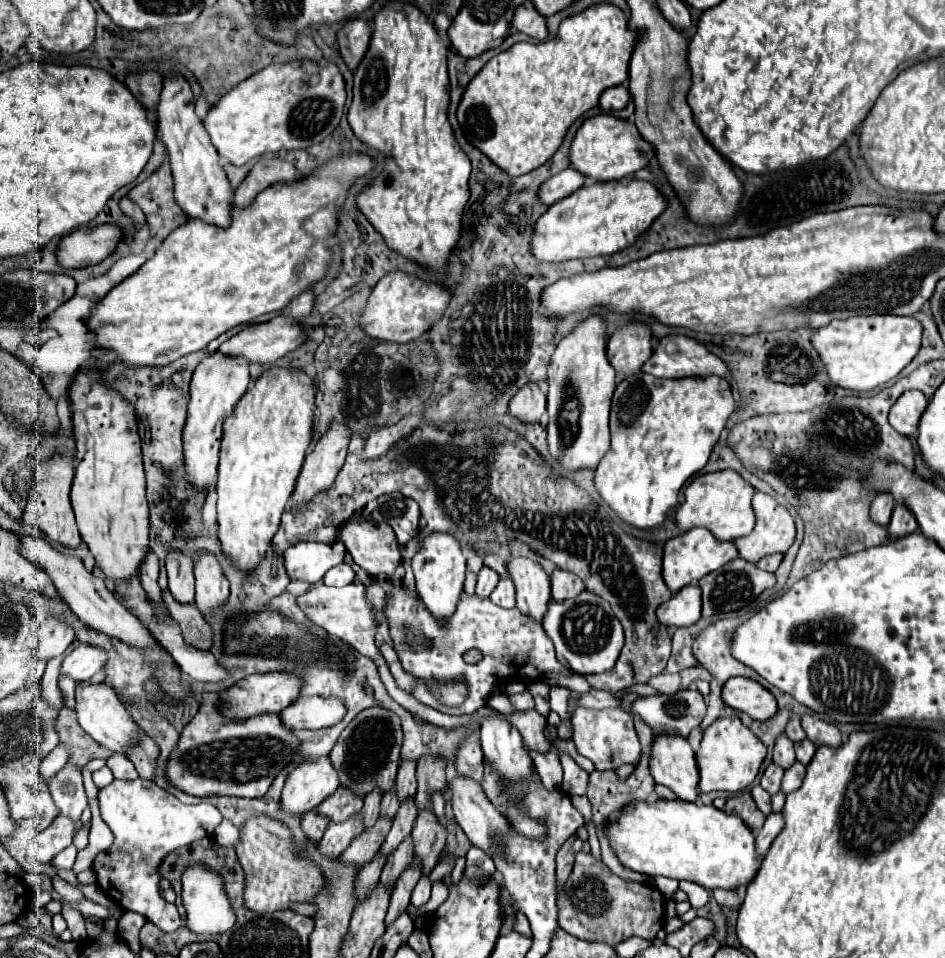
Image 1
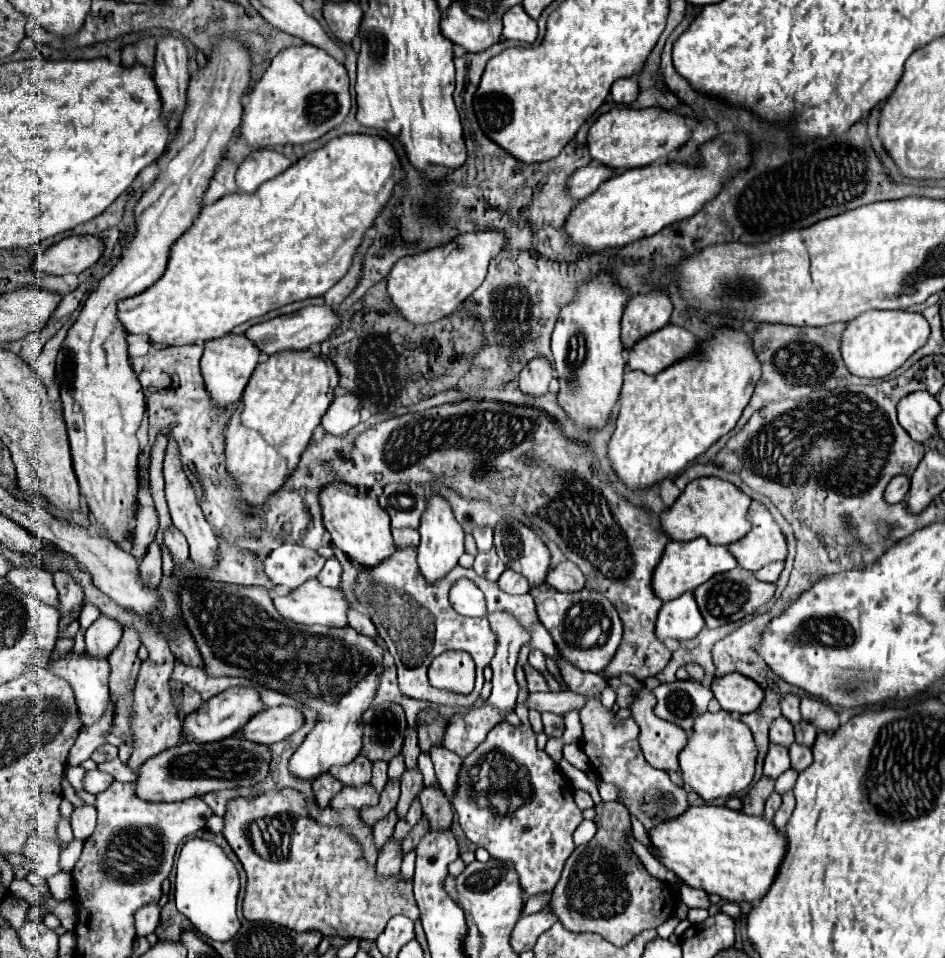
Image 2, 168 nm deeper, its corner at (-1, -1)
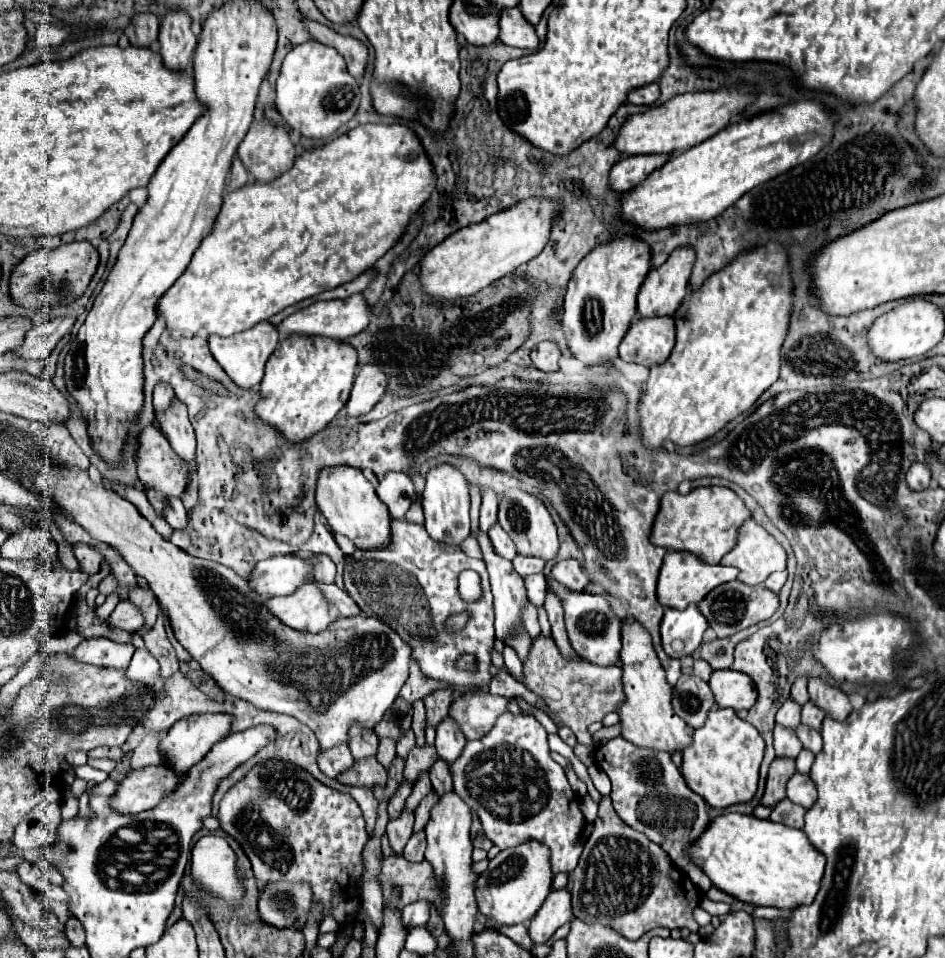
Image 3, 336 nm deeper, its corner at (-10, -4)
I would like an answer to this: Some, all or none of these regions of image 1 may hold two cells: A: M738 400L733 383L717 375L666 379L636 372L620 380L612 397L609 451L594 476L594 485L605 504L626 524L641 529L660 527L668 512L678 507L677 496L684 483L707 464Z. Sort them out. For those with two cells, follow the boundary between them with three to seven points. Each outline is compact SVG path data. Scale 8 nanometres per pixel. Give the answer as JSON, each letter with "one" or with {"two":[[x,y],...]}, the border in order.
{"A":"one"}

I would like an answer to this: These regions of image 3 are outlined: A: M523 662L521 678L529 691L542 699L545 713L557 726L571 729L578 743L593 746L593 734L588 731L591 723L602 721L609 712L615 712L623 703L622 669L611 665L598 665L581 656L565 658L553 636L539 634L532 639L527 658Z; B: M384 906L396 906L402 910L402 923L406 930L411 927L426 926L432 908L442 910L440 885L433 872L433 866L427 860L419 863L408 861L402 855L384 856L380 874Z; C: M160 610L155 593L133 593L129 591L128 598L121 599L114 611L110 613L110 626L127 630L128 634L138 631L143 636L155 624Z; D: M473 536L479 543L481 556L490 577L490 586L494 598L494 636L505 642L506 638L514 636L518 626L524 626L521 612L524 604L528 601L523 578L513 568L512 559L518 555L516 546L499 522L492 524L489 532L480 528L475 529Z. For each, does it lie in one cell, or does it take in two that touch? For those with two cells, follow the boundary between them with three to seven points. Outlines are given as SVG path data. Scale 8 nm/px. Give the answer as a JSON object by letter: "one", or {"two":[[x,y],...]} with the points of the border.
{"A":"one","B":{"two":[[433,906],[428,900],[416,899],[409,902],[402,909]]},"C":{"two":[[127,598],[144,616],[143,625],[136,630]]},"D":{"two":[[488,532],[487,534],[493,549],[499,555],[511,560]]}}

